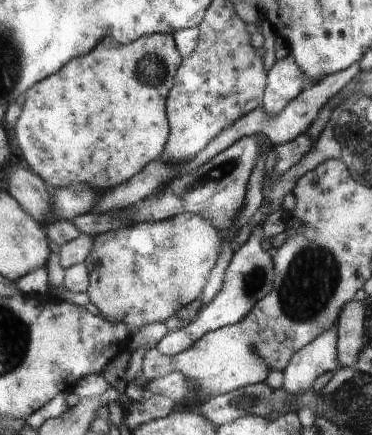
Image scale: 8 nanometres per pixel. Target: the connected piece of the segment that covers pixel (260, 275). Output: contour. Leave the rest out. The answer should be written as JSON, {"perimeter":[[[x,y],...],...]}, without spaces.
{"perimeter":[[[257,225],[252,229],[247,242],[233,253],[220,293],[210,303],[203,305],[192,321],[187,321],[185,326],[178,329],[169,330],[157,343],[156,349],[164,355],[171,355],[172,357],[174,354],[188,350],[205,334],[222,326],[234,326],[241,322],[246,315],[250,314],[253,307],[273,289],[274,276],[275,267],[272,265],[272,257],[266,251],[262,251],[262,230],[261,225]]]}

